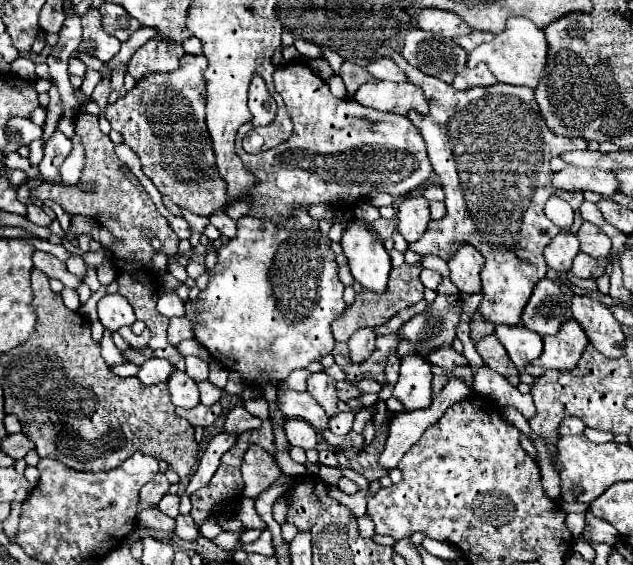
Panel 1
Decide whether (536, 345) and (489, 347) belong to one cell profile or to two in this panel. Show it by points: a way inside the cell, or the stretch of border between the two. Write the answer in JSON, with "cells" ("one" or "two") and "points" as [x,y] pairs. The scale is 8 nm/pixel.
{"cells":"two","points":[[494,333],[506,350],[511,362],[515,364],[516,369],[520,373]]}

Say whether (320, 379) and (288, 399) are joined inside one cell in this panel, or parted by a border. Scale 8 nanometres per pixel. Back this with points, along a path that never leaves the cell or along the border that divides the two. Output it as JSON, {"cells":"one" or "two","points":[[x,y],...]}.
{"cells":"two","points":[[307,391],[311,396],[313,396],[313,398],[316,398],[316,401],[320,405],[322,405],[330,419]]}

